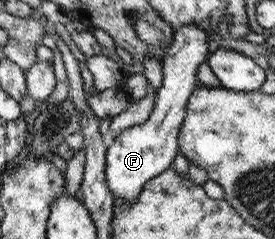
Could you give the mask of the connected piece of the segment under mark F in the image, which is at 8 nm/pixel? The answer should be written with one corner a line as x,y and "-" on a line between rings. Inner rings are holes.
194,23
180,25
173,32
172,43
170,42
161,63
162,82
160,83
160,88
155,91
153,108
148,119
144,124
122,130
114,138
112,145
106,148
104,178
106,188
111,193
113,200
118,197
122,202
135,201
148,180
158,176
158,174
162,174
171,166
172,160
177,155
176,135
178,135
180,123
182,123
184,113
186,113
186,101
195,86
195,73
199,68
199,64
204,63
209,54
207,43
209,33
205,28

